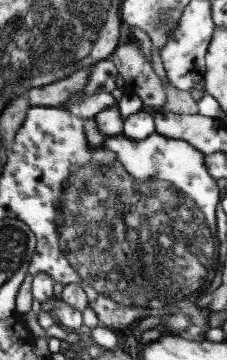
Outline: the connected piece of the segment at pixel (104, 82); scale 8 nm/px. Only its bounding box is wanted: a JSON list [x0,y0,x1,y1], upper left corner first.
[59,58,119,110]

